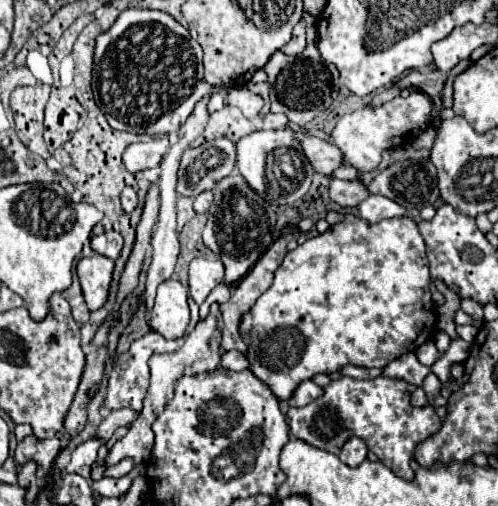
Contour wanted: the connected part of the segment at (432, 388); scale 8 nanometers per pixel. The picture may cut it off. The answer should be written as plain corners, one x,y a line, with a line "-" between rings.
430,373
424,379
422,388
428,398
429,404
433,405
434,398
436,398
440,394
442,384
434,373

